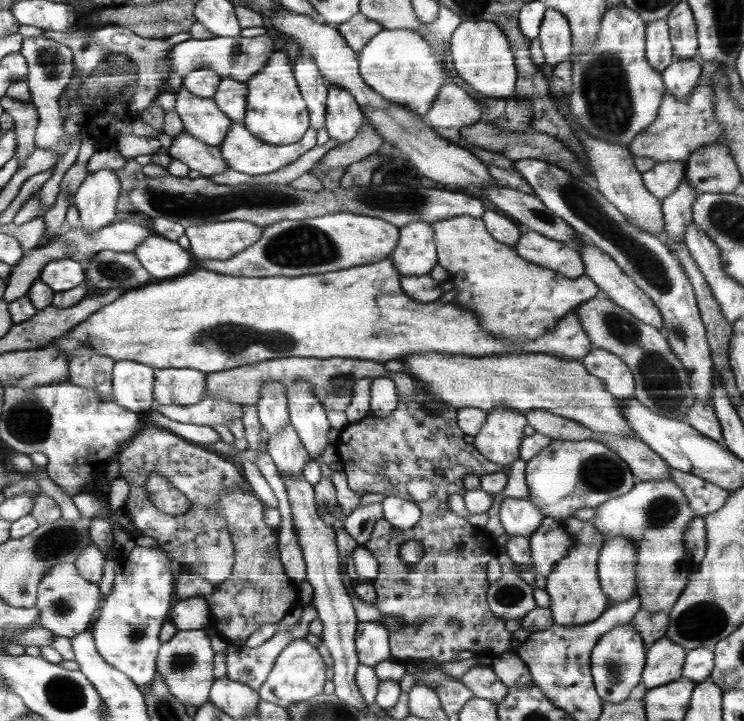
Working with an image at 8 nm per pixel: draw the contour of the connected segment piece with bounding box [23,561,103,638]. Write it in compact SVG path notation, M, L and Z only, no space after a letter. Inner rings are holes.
M74 561L56 565L48 570L38 586L38 600L35 604L40 611L38 620L23 629L44 627L56 636L74 638L89 628L92 614L102 604L102 598L102 590L98 583L84 578L79 573Z

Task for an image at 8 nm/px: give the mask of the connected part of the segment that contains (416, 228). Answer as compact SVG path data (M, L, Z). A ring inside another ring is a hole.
M421 220L399 227L399 246L391 256L401 277L429 275L438 264L434 227Z

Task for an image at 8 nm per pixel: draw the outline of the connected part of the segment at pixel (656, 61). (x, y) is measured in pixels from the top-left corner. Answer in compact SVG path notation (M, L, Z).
M665 20L647 23L646 57L660 72L676 61L674 45L670 39L670 27Z

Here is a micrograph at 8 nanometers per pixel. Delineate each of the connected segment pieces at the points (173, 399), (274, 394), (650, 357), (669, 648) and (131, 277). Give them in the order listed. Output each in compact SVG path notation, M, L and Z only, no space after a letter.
M168 367L155 370L155 398L158 404L198 404L207 394L207 371Z
M264 382L260 400L255 403L260 424L267 430L269 438L290 423L287 394L280 382Z
M599 290L599 293L590 301L582 302L575 311L582 320L583 330L587 332L593 347L619 355L633 371L634 398L668 418L686 421L688 411L695 404L696 398L692 394L688 371L671 349L666 335L659 328L644 323L630 311L624 310L614 299L608 298L602 290Z
M661 638L647 648L641 687L645 690L668 685L682 676L688 650L674 640Z
M98 252L89 263L85 263L84 270L90 283L99 289L126 292L152 280L138 256L130 252Z

